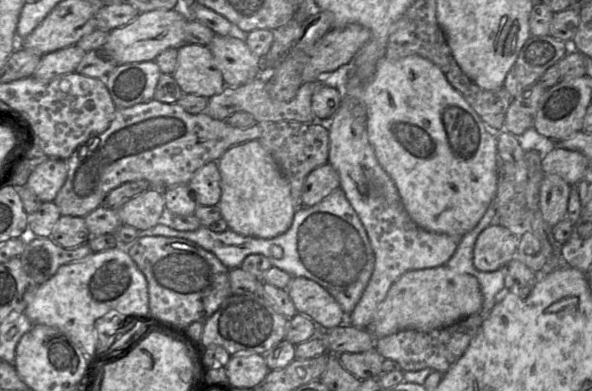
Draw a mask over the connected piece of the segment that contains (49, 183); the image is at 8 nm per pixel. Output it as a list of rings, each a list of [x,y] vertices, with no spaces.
[[[49,158],[30,174],[26,186],[44,203],[53,202],[68,176],[67,160]]]

